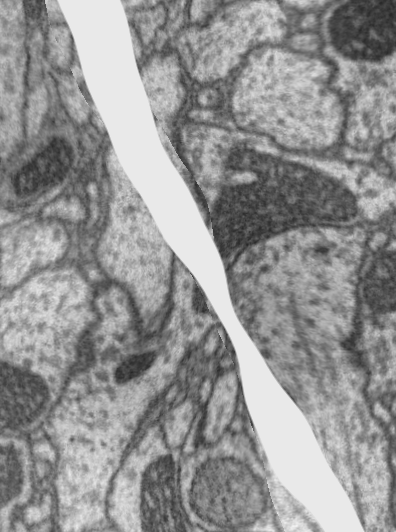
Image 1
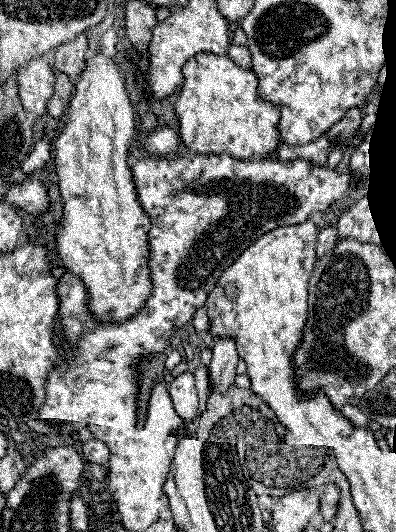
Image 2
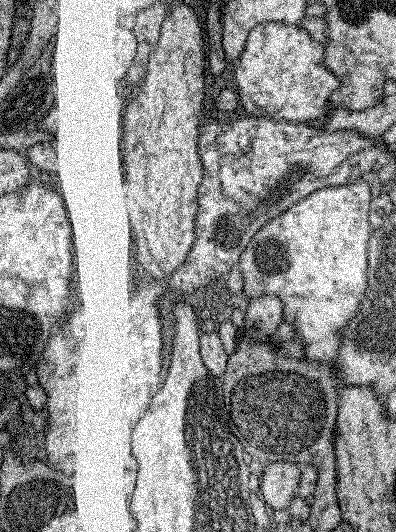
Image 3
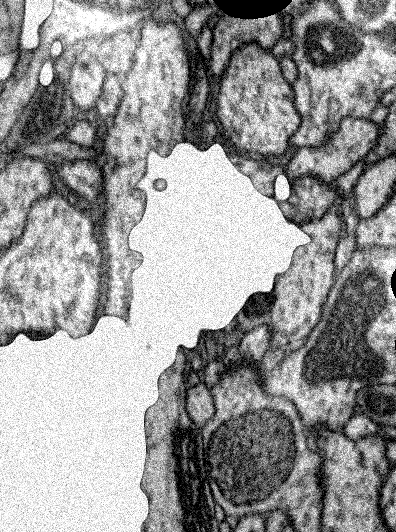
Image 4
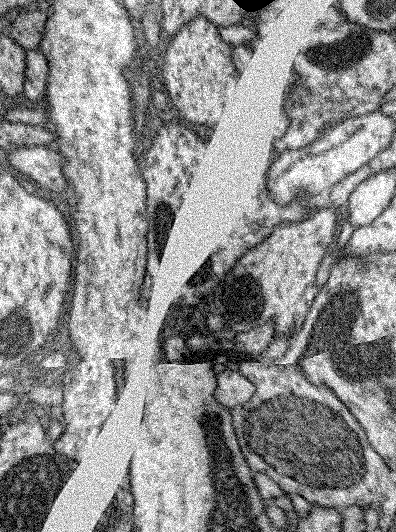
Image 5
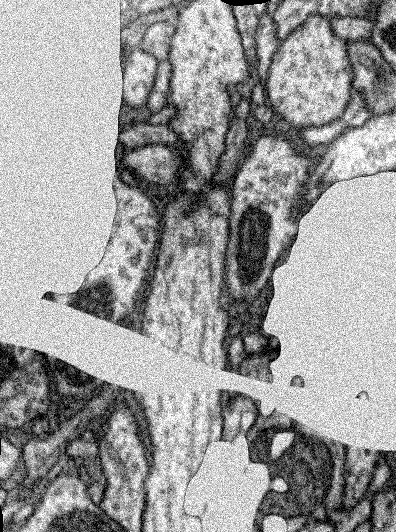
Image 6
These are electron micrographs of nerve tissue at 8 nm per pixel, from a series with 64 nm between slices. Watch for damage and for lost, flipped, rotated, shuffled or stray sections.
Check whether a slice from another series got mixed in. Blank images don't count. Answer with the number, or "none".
none

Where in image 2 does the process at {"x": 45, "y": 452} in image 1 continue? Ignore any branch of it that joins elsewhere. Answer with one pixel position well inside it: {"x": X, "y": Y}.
{"x": 98, "y": 453}

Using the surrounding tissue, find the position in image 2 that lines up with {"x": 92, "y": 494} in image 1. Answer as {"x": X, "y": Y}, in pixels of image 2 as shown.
{"x": 156, "y": 487}

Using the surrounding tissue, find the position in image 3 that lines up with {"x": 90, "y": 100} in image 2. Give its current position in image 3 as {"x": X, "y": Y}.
{"x": 166, "y": 61}

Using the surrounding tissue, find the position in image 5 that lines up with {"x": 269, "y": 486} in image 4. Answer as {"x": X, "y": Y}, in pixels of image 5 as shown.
{"x": 347, "y": 479}

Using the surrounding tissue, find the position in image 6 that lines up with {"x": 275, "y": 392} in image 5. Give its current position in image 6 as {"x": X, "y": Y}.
{"x": 274, "y": 423}

